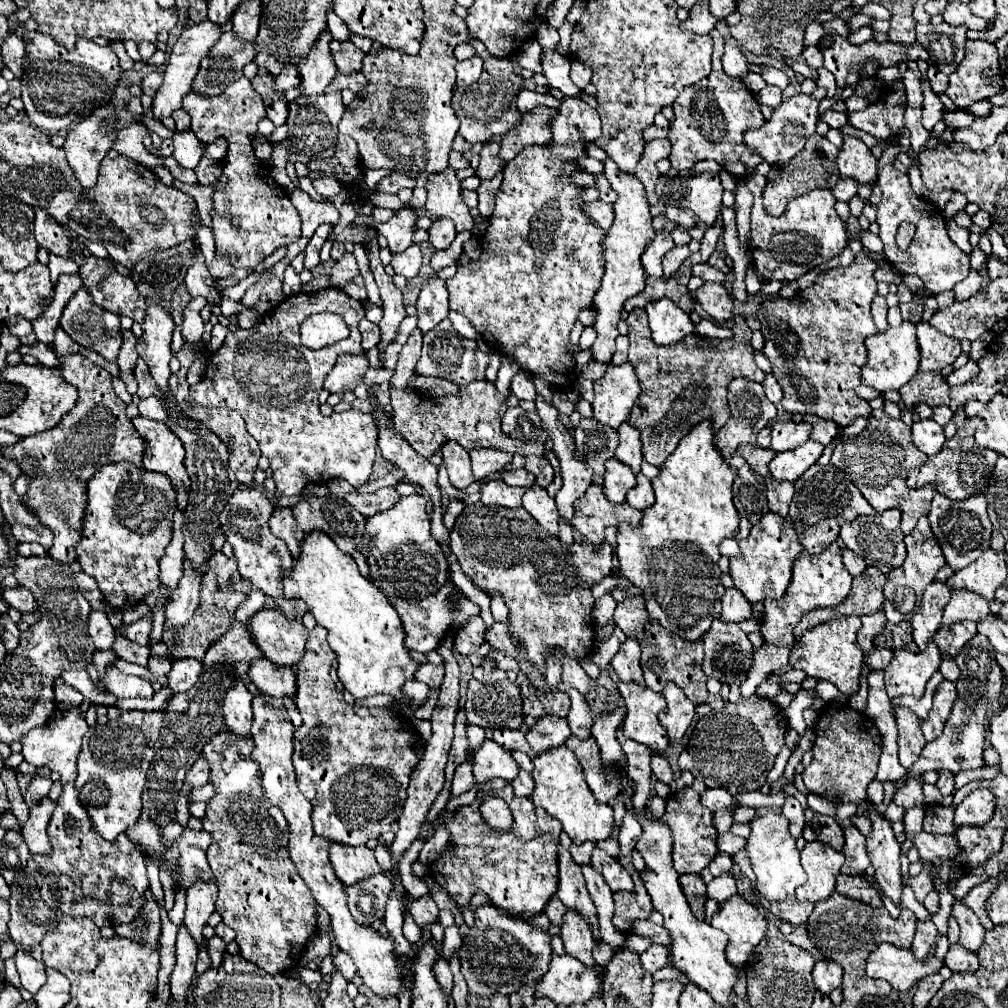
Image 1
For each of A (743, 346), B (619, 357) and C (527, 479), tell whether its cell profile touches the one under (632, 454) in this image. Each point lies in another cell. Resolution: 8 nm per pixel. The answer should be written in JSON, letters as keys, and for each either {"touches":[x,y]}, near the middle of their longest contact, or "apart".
{"A":{"touches":[639,438]},"B":"apart","C":"apart"}

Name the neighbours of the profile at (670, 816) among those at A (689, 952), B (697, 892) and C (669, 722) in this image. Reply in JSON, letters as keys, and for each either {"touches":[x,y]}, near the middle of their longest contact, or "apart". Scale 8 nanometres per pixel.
{"A":{"touches":[672,845]},"B":{"touches":[690,873]},"C":"apart"}

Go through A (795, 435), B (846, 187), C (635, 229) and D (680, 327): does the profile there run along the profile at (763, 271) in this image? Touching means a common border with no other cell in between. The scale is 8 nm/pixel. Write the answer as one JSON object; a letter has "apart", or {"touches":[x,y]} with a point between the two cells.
{"A":"apart","B":{"touches":[833,195]},"C":"apart","D":"apart"}

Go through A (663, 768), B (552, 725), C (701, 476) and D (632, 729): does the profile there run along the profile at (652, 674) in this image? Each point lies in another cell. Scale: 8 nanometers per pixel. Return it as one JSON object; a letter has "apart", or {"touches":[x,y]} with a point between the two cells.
{"A":"apart","B":"apart","C":{"touches":[662,625]},"D":{"touches":[652,689]}}

